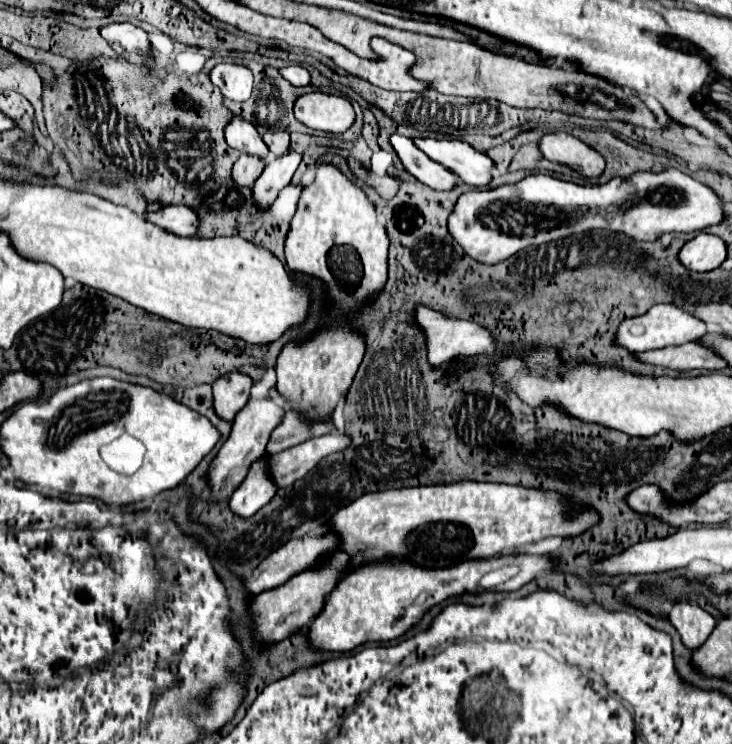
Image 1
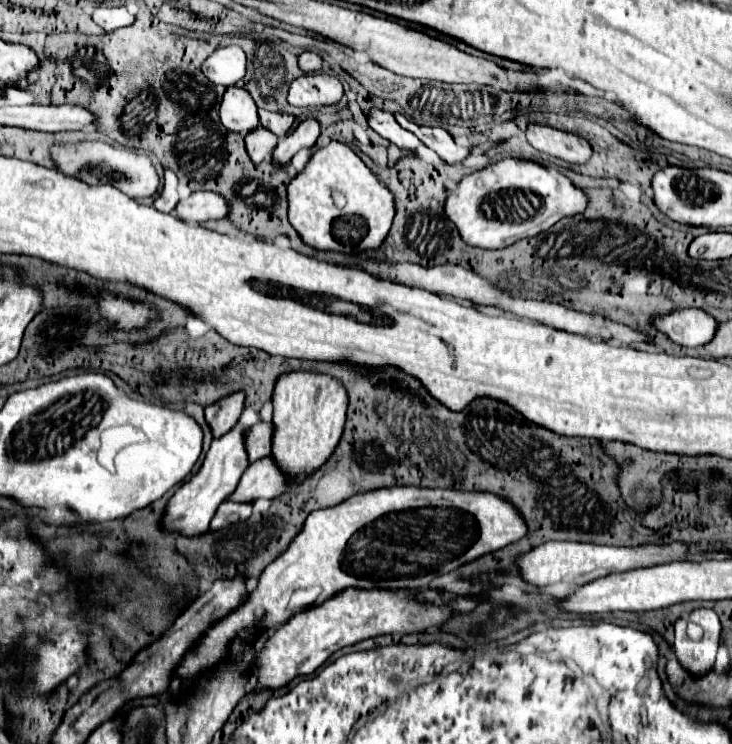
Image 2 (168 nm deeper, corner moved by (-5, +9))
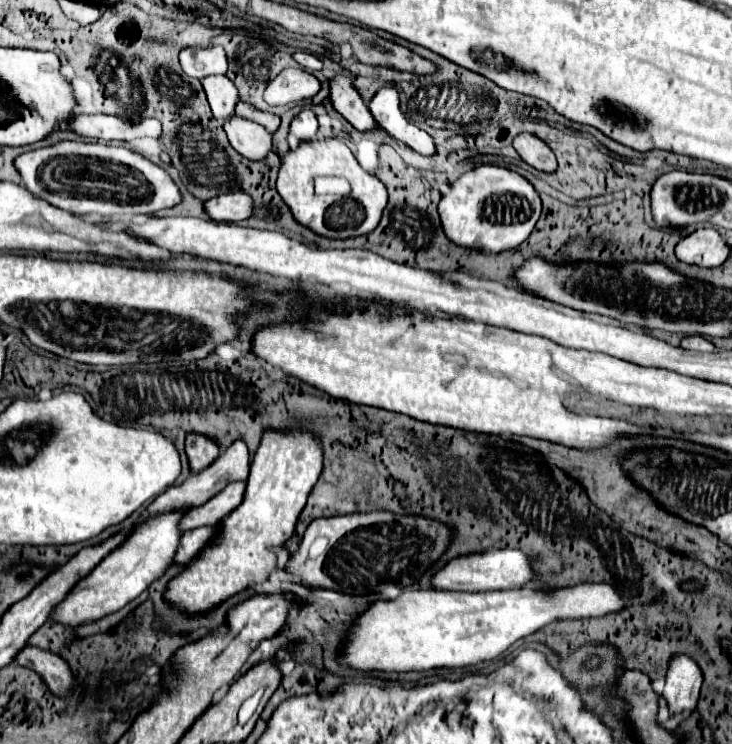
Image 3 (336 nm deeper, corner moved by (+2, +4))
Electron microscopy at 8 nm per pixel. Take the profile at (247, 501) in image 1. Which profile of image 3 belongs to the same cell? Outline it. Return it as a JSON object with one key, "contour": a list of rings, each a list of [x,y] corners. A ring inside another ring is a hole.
{"contour":[[[214,525],[214,527],[200,527],[200,529],[194,529],[194,531],[186,531],[180,537],[180,543],[178,543],[178,549],[174,553],[172,563],[178,565],[178,567],[190,563],[210,543],[210,539],[216,535],[216,529],[218,527]]]}

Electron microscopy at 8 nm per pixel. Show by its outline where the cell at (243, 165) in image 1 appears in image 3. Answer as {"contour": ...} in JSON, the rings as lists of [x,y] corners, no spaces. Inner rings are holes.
{"contour":[[[232,115],[228,121],[224,121],[224,131],[230,145],[244,157],[266,157],[272,147],[272,135],[262,125],[250,119]]]}

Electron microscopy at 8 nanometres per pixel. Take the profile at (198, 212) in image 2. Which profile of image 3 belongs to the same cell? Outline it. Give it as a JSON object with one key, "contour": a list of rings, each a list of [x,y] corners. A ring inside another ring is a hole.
{"contour":[[[226,193],[204,203],[208,215],[214,221],[244,221],[254,215],[254,201],[246,193]]]}

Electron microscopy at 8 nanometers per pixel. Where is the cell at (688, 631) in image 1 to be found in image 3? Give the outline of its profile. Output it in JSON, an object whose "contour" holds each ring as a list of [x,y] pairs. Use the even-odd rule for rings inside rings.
{"contour":[[[678,655],[678,659],[672,659],[662,693],[670,713],[692,715],[696,709],[696,699],[700,695],[700,685],[702,685],[702,671],[690,657]]]}

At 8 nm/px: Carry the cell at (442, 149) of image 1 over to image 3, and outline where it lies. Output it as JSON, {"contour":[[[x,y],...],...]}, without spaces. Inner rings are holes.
{"contour":[[[380,87],[374,97],[370,99],[370,113],[374,115],[380,129],[384,129],[388,135],[398,139],[400,143],[408,145],[410,149],[418,151],[420,155],[434,155],[434,139],[410,123],[400,109],[400,95],[394,87]]]}

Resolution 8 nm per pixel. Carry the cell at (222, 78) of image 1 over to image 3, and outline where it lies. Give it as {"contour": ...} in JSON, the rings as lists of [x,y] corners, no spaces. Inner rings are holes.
{"contour":[[[190,45],[180,51],[180,65],[186,75],[202,79],[202,75],[224,75],[228,59],[222,47]]]}

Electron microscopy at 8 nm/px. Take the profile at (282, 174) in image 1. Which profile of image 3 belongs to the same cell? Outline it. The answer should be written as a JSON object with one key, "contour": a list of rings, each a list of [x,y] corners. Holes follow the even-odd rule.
{"contour":[[[308,109],[300,111],[294,121],[292,121],[292,133],[298,137],[298,139],[314,139],[316,137],[316,131],[318,131],[318,121],[316,121],[316,115]]]}

